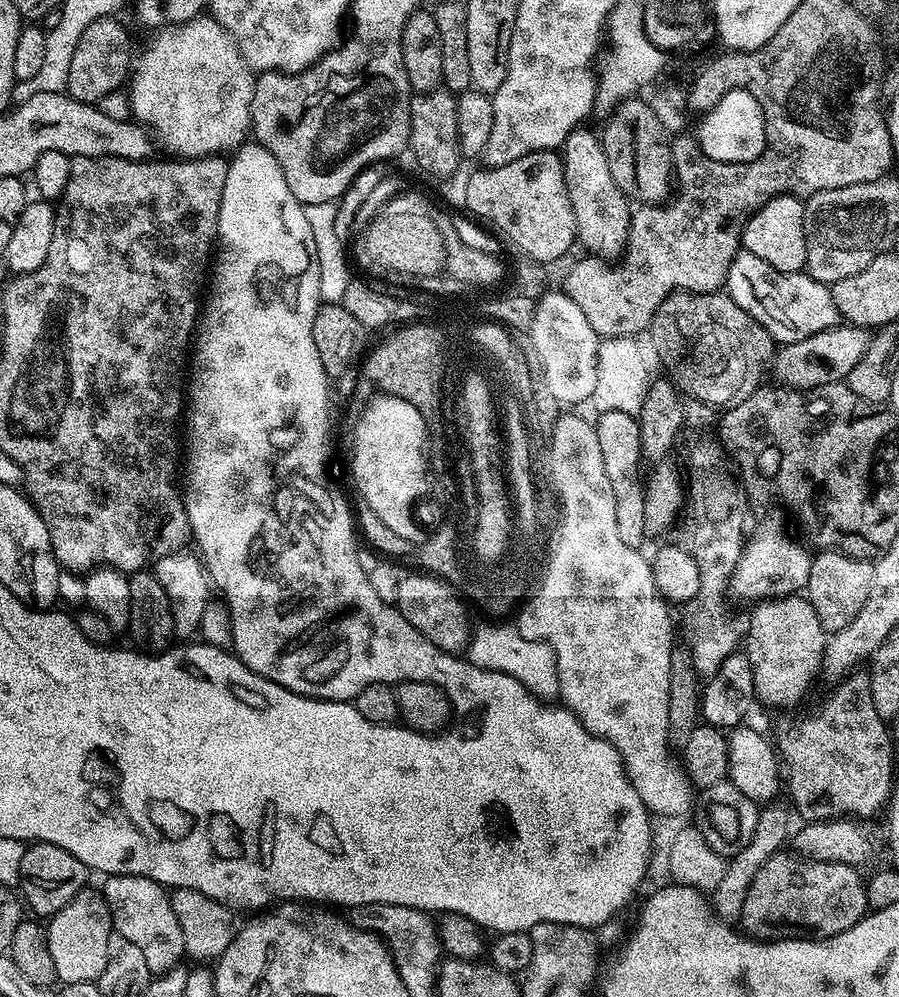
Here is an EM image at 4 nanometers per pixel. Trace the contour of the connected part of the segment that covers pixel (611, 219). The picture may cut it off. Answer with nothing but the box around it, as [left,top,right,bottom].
[562,126,634,258]

